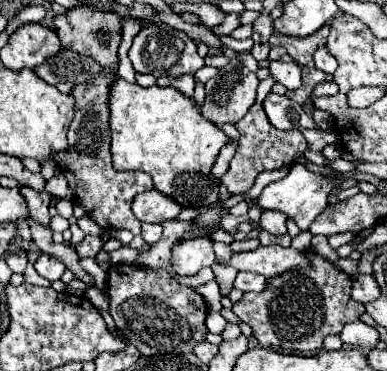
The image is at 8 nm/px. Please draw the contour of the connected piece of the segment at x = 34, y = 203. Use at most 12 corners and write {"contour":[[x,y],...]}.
{"contour":[[21,185],[21,195],[29,205],[29,215],[50,227],[51,195]]}

